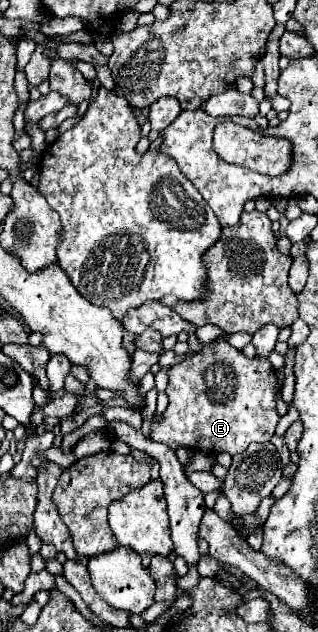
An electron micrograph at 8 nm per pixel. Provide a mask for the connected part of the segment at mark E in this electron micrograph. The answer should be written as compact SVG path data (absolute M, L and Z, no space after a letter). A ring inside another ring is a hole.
M227 339L219 345L203 345L201 353L187 357L169 371L169 407L159 423L151 425L149 439L165 443L171 451L179 447L237 455L251 443L265 443L275 433L279 423L275 407L277 379L269 361L245 357L231 347Z

